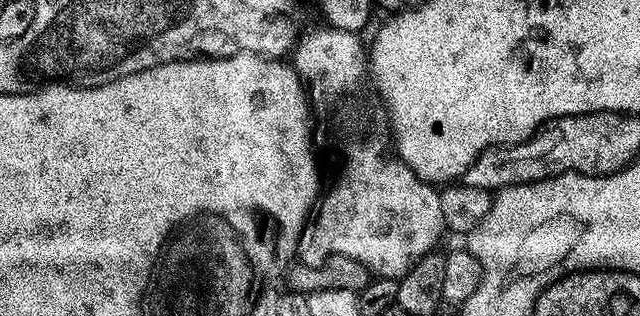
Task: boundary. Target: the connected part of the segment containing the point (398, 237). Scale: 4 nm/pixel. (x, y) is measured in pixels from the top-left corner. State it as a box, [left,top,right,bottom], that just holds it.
[292,26,444,278]

